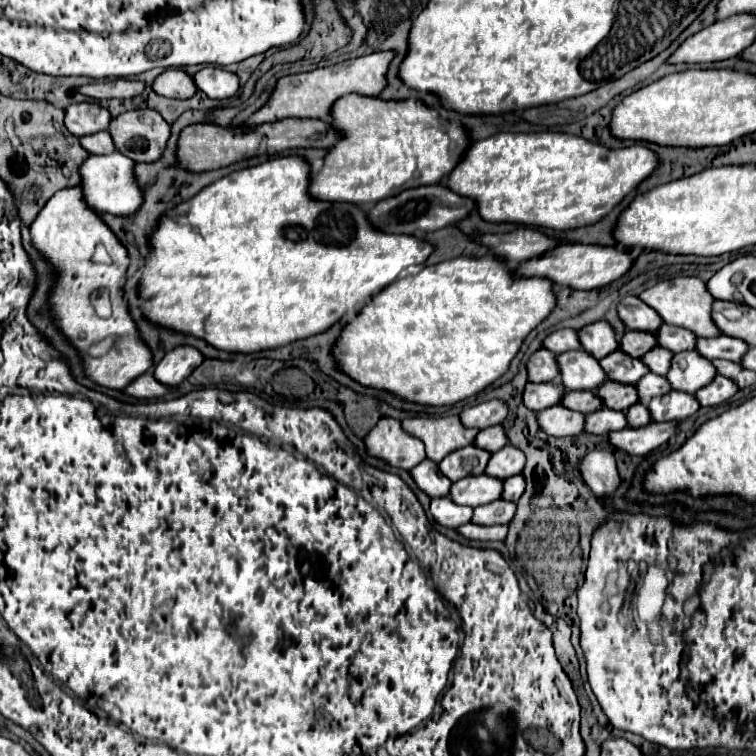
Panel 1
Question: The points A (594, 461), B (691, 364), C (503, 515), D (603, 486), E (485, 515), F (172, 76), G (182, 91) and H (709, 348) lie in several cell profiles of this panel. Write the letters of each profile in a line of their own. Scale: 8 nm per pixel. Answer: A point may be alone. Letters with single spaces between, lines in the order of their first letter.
A D
B
C E
F G
H

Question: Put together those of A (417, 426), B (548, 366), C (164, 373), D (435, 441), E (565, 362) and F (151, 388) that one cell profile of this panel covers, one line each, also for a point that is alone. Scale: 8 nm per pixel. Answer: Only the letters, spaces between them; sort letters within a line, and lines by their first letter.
A D
B
C
E
F

